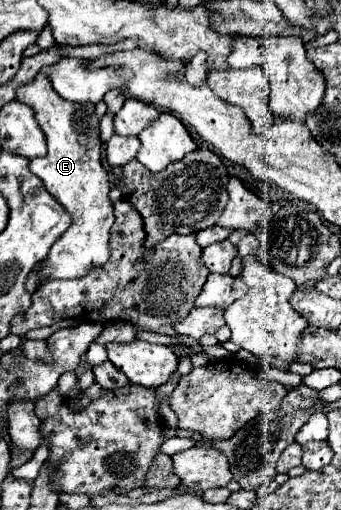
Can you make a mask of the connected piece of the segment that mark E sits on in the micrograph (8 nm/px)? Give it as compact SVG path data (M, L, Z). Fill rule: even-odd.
M39 72L33 82L25 84L17 92L17 100L29 104L35 110L35 118L47 138L47 154L43 158L33 158L29 162L29 170L43 180L47 192L71 214L71 226L63 232L57 244L49 250L47 258L41 262L41 270L35 272L37 288L47 280L55 278L81 278L89 270L103 266L109 260L109 230L113 226L113 204L109 200L109 176L101 166L101 140L99 140L99 118L95 116L93 104L71 104L61 96L55 96L49 79Z

